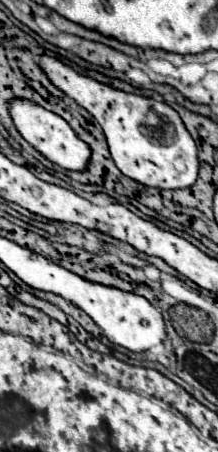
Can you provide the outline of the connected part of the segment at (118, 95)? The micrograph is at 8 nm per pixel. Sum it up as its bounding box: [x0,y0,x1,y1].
[39,55,200,189]

